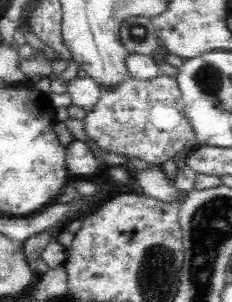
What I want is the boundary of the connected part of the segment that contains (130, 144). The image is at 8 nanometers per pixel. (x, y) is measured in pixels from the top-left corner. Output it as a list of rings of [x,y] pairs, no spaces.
[[[156,75],[152,79],[123,79],[123,82],[115,87],[102,88],[102,97],[94,110],[88,113],[84,120],[84,131],[88,137],[106,152],[114,152],[124,157],[134,157],[150,165],[161,166],[179,153],[188,149],[187,155],[198,150],[195,134],[186,115],[183,114],[183,103],[181,102],[181,91],[175,76]]]

